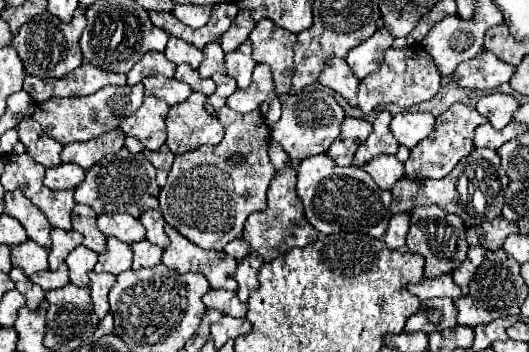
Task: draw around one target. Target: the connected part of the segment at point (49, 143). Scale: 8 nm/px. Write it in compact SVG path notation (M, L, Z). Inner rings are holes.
M31 118L29 120L21 120L17 124L17 132L19 132L19 140L27 148L27 154L35 162L43 164L45 168L55 168L55 166L61 164L59 154L61 154L63 146L57 140L49 138L35 120L31 120Z

